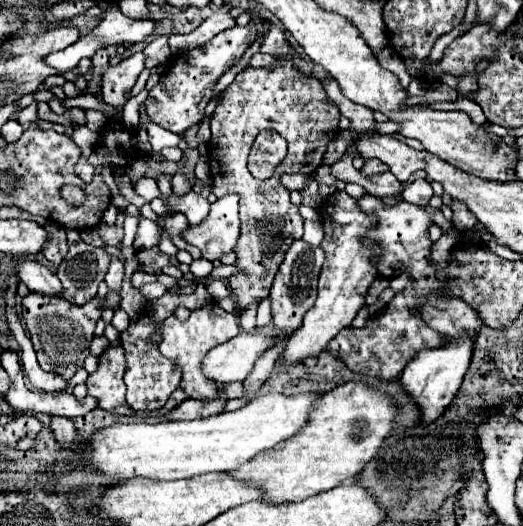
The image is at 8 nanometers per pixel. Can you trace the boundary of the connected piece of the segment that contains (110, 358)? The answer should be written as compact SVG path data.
M109 345L99 357L97 371L87 377L89 395L99 399L99 407L115 415L133 415L125 401L125 351L121 345Z

